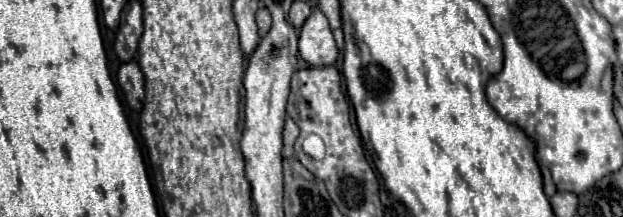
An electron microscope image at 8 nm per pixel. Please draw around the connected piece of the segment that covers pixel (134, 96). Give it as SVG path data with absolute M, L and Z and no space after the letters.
M134 60L124 62L118 70L116 80L126 96L126 102L134 110L140 110L142 102L144 102L144 74L142 74L138 62L134 62Z

